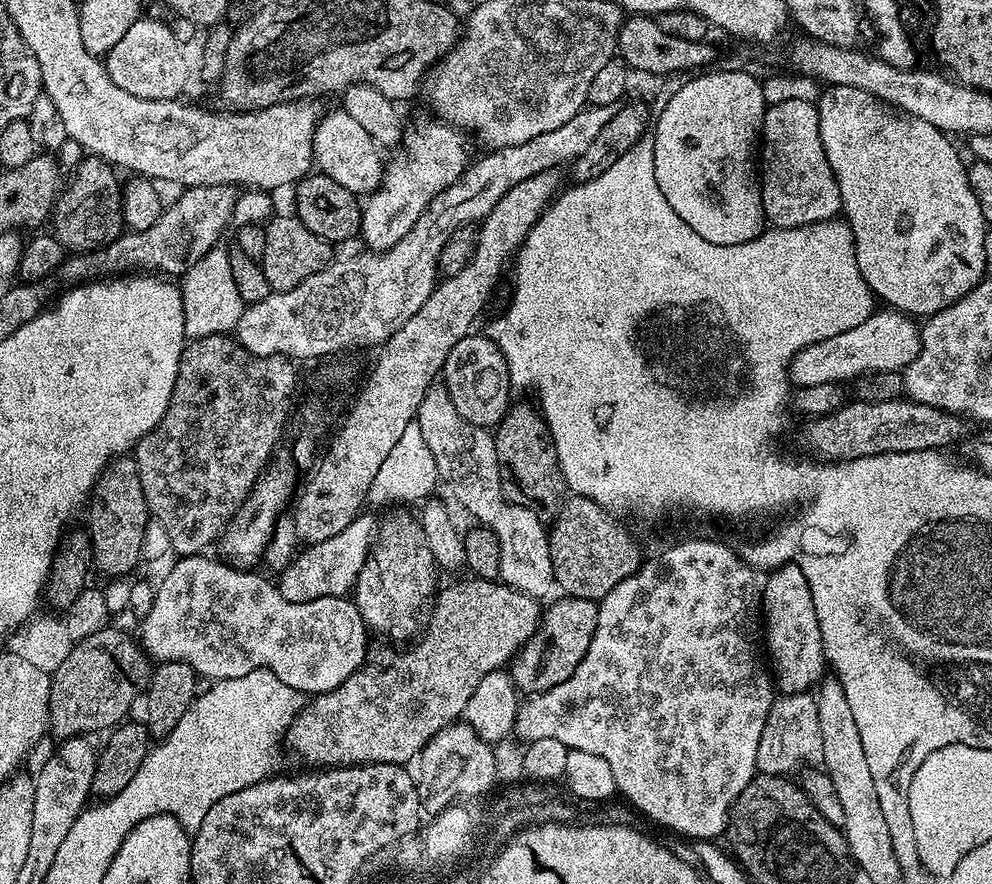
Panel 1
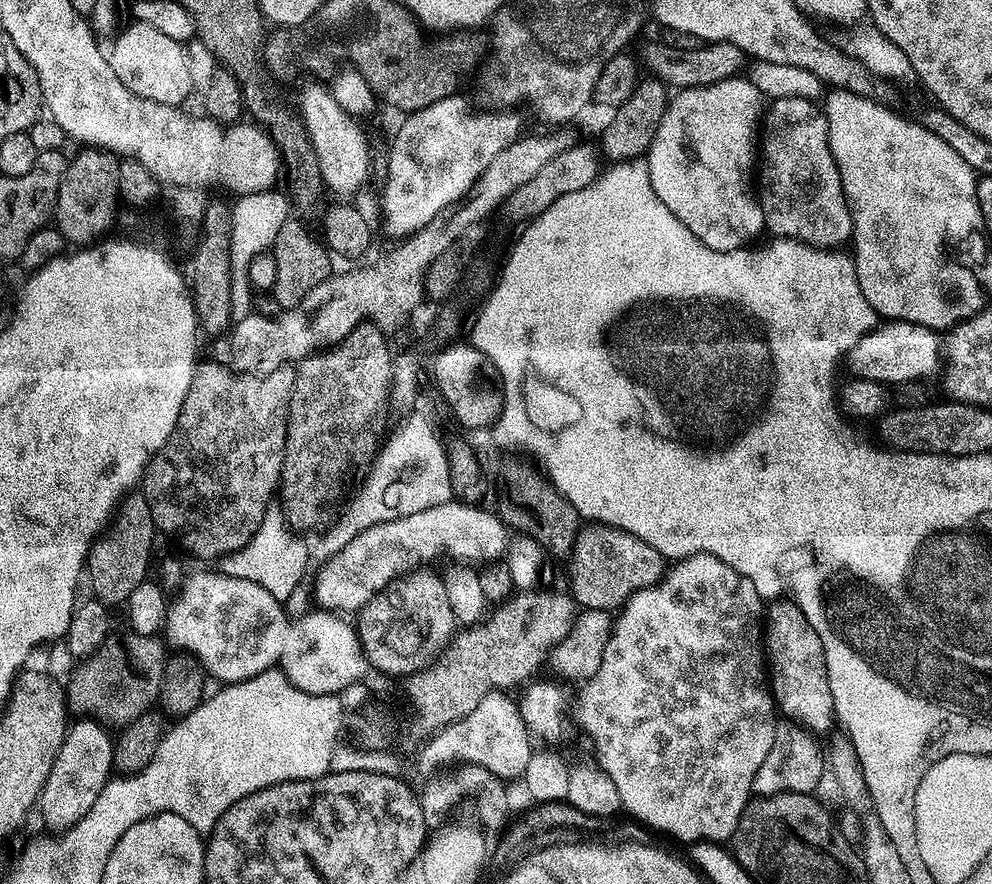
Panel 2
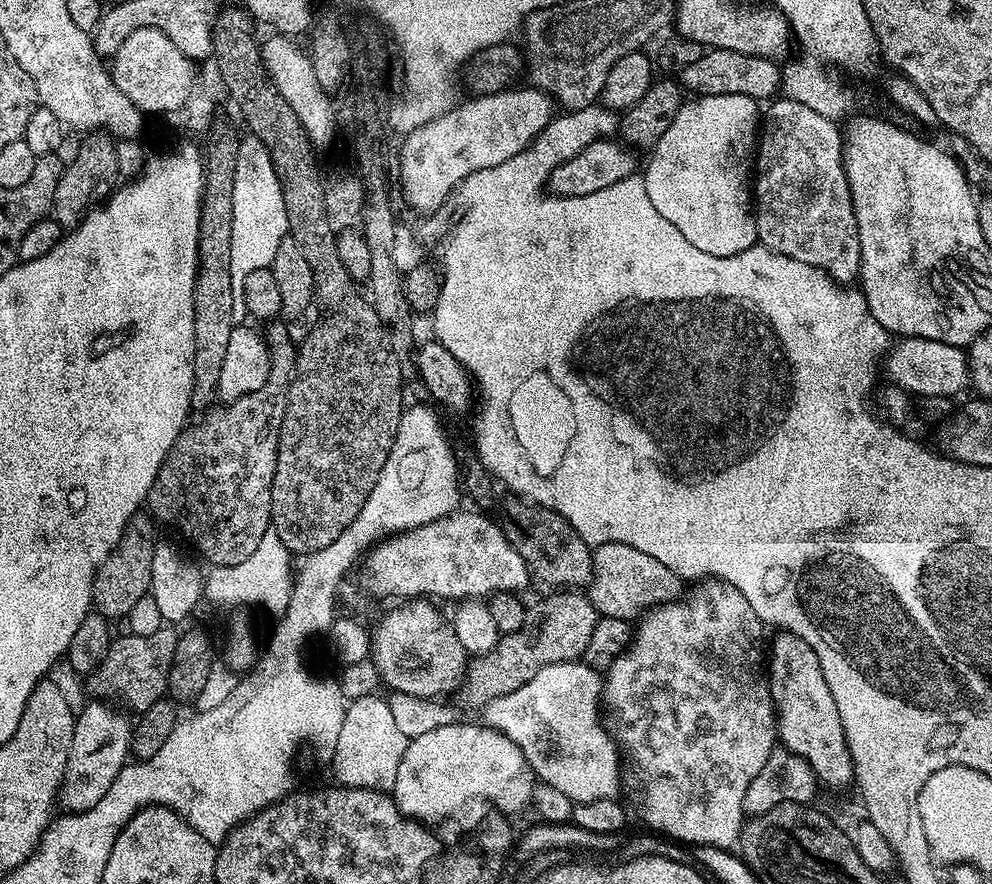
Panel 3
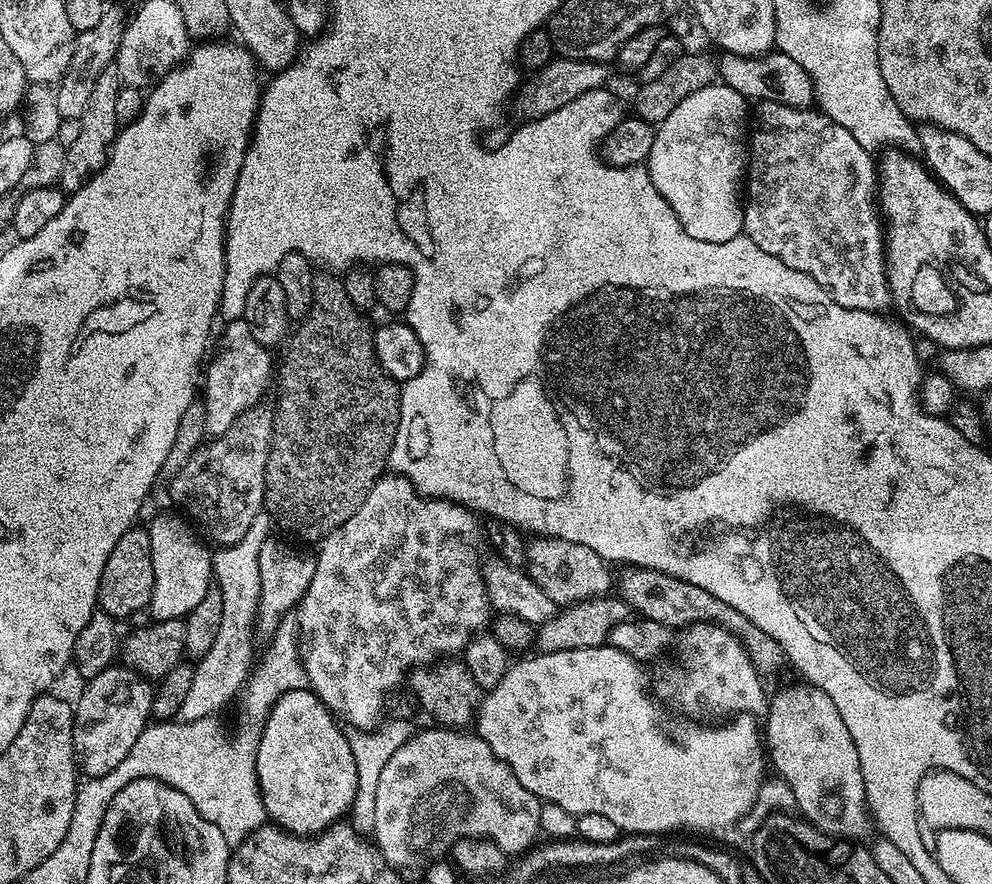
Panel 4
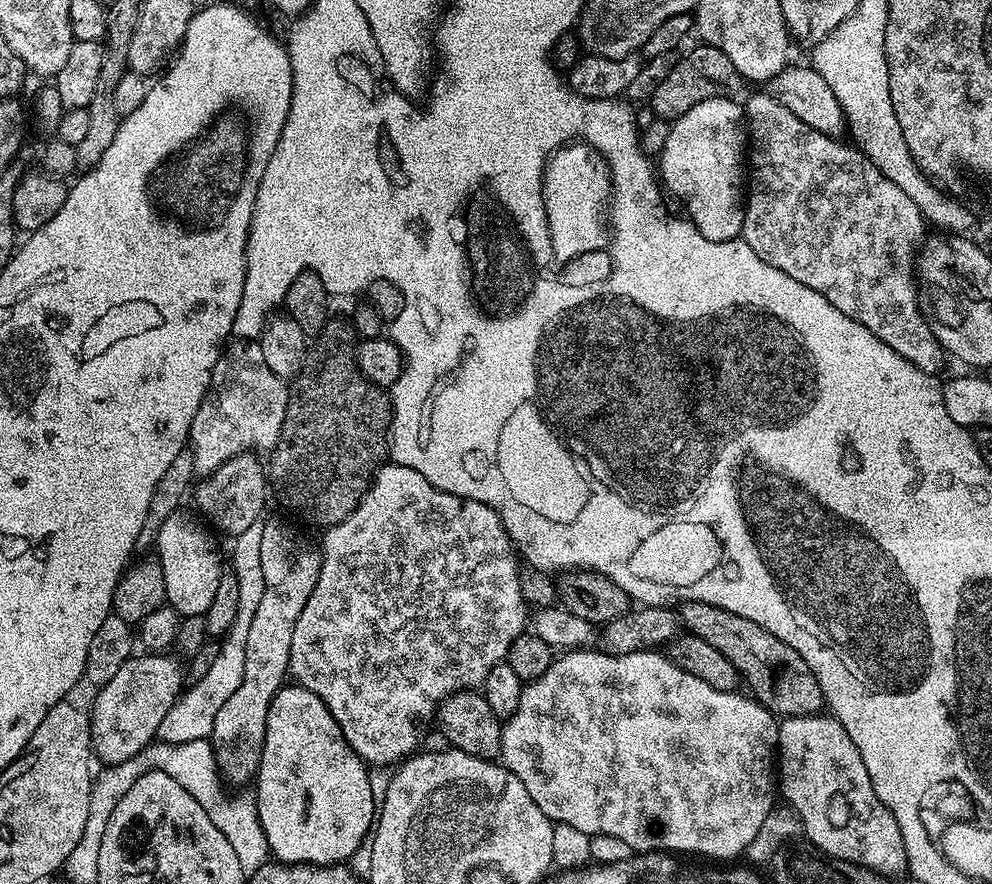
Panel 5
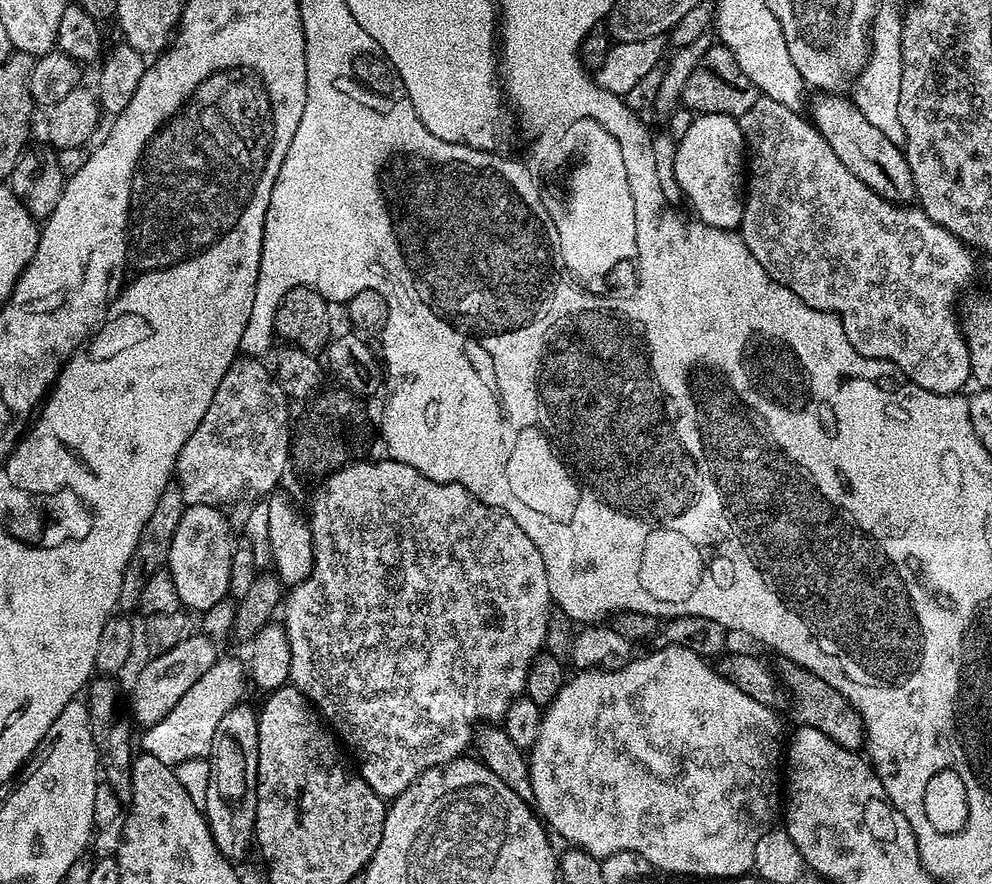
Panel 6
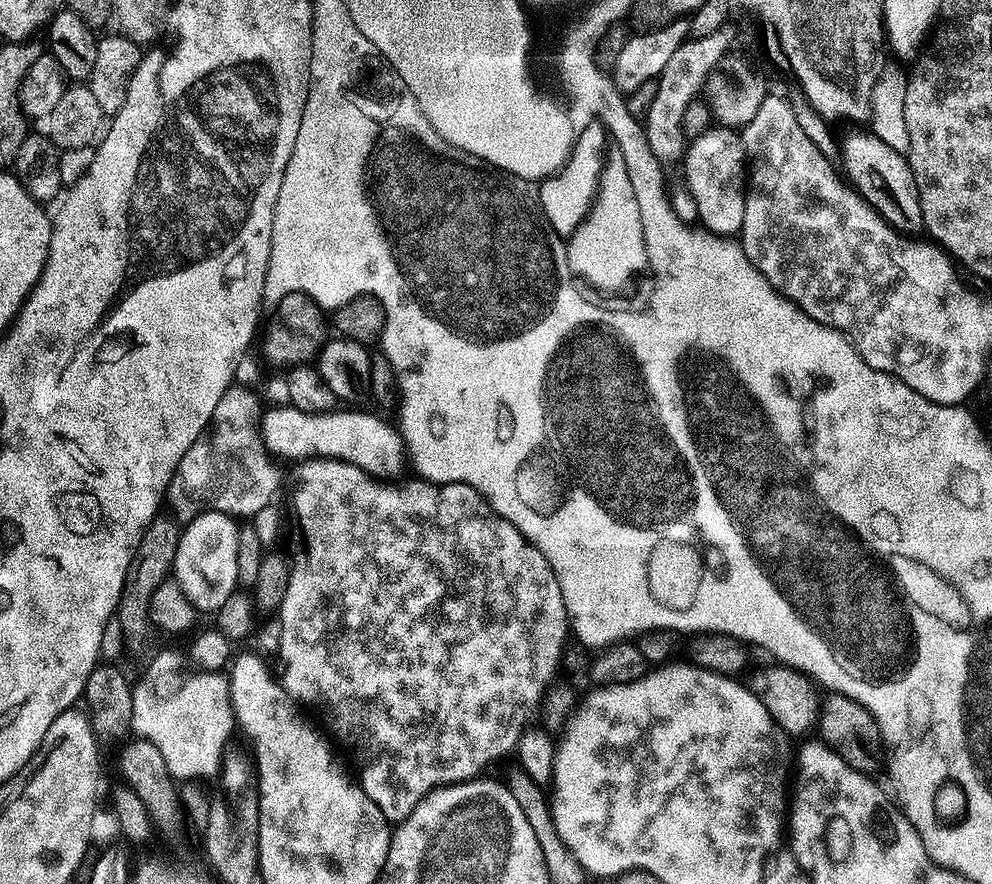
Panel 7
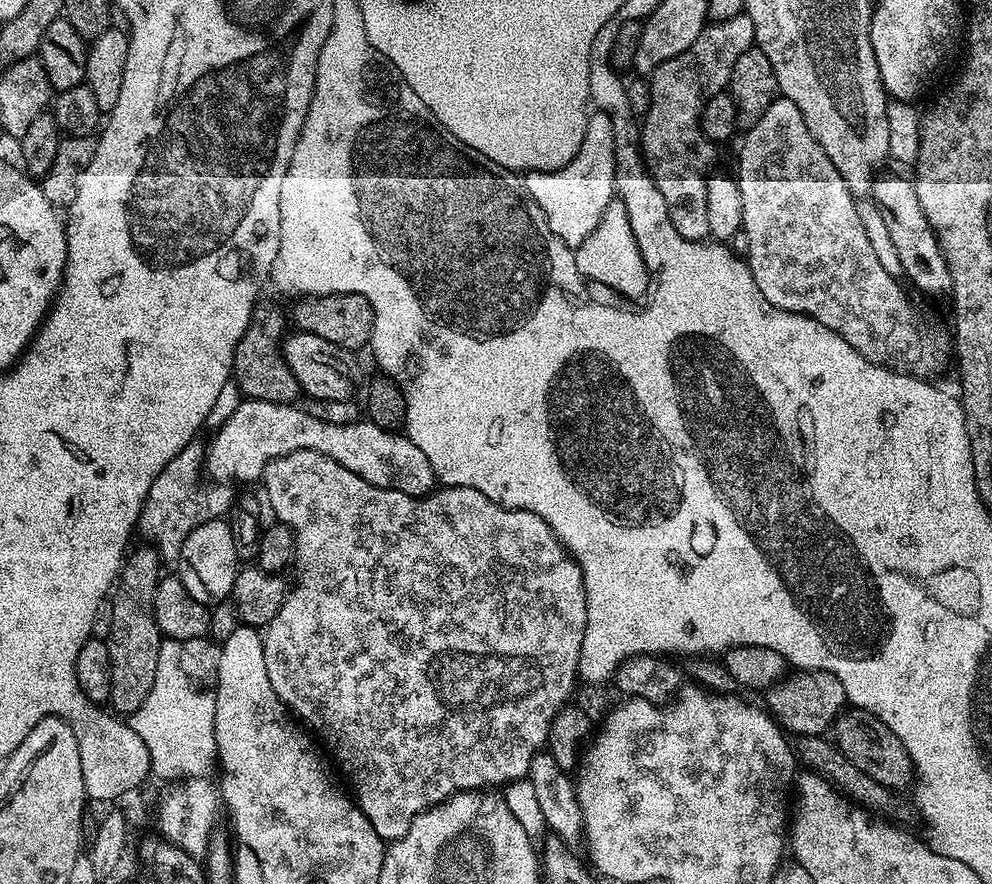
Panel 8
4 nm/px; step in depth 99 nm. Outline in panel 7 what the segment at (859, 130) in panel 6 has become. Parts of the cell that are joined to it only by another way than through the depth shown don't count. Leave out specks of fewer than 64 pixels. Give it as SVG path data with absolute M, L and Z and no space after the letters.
M858 134L842 144L842 172L851 187L875 210L883 220L901 234L924 232L922 202L918 198L918 186L908 165L908 157L903 152L886 146L882 138L874 134Z

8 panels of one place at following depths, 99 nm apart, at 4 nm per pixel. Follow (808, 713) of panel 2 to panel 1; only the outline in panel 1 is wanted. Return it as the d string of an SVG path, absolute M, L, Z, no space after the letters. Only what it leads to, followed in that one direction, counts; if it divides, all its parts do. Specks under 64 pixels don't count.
M794 563L781 564L780 567L771 569L767 576L768 581L765 584L763 581L762 584L762 636L766 641L766 656L770 661L775 687L786 696L811 693L826 675L826 661L822 630L818 626L818 614L814 610L814 598L810 594L810 582L806 582L806 574L802 574L800 567Z

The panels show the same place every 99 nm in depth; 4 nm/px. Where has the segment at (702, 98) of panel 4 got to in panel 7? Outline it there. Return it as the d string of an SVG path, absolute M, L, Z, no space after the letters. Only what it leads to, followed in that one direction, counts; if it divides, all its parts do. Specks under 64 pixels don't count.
M723 126L709 128L691 141L683 168L688 178L688 192L700 215L699 223L719 236L735 237L742 226L746 191L746 157L741 133Z

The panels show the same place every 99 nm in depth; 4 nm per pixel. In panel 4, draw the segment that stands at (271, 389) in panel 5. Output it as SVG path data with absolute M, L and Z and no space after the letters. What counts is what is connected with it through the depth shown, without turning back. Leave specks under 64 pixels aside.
M243 318L232 320L224 328L220 336L220 349L216 357L211 360L206 368L206 375L202 380L202 399L206 406L206 433L209 437L215 438L226 434L230 426L244 412L261 403L264 391L268 383L274 380L274 364L272 368L273 353L263 348L256 341L252 328Z

